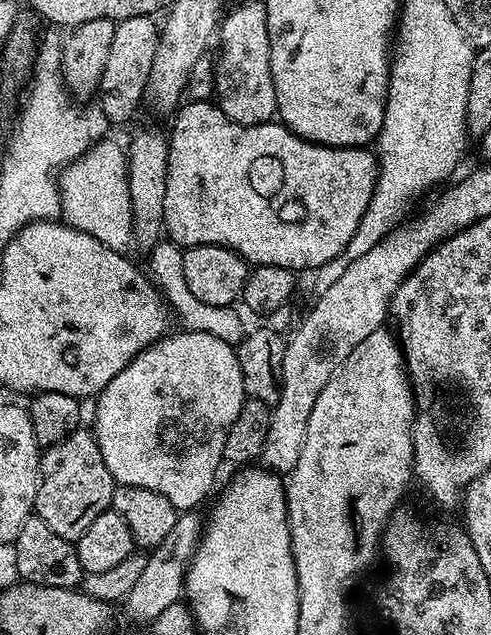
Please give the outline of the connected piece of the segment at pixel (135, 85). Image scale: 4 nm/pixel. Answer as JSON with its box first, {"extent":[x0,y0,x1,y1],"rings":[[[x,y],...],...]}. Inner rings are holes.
{"extent":[97,16,161,125],"rings":[[[138,16],[137,18],[125,18],[118,21],[113,34],[113,43],[109,45],[109,55],[105,61],[105,70],[101,70],[101,82],[97,93],[97,106],[105,114],[108,125],[127,124],[139,112],[139,103],[144,103],[147,95],[147,83],[149,82],[149,70],[153,70],[153,58],[157,55],[159,45],[159,33],[161,31],[158,23],[149,16]]]}

